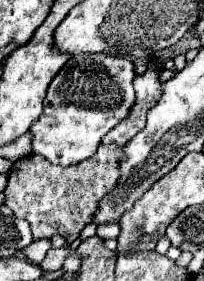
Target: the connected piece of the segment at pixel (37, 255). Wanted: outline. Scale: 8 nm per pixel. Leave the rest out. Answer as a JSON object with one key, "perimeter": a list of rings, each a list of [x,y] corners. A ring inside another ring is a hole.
{"perimeter":[[[41,239],[32,242],[28,247],[24,248],[24,254],[30,263],[39,265],[50,248],[51,240]]]}

